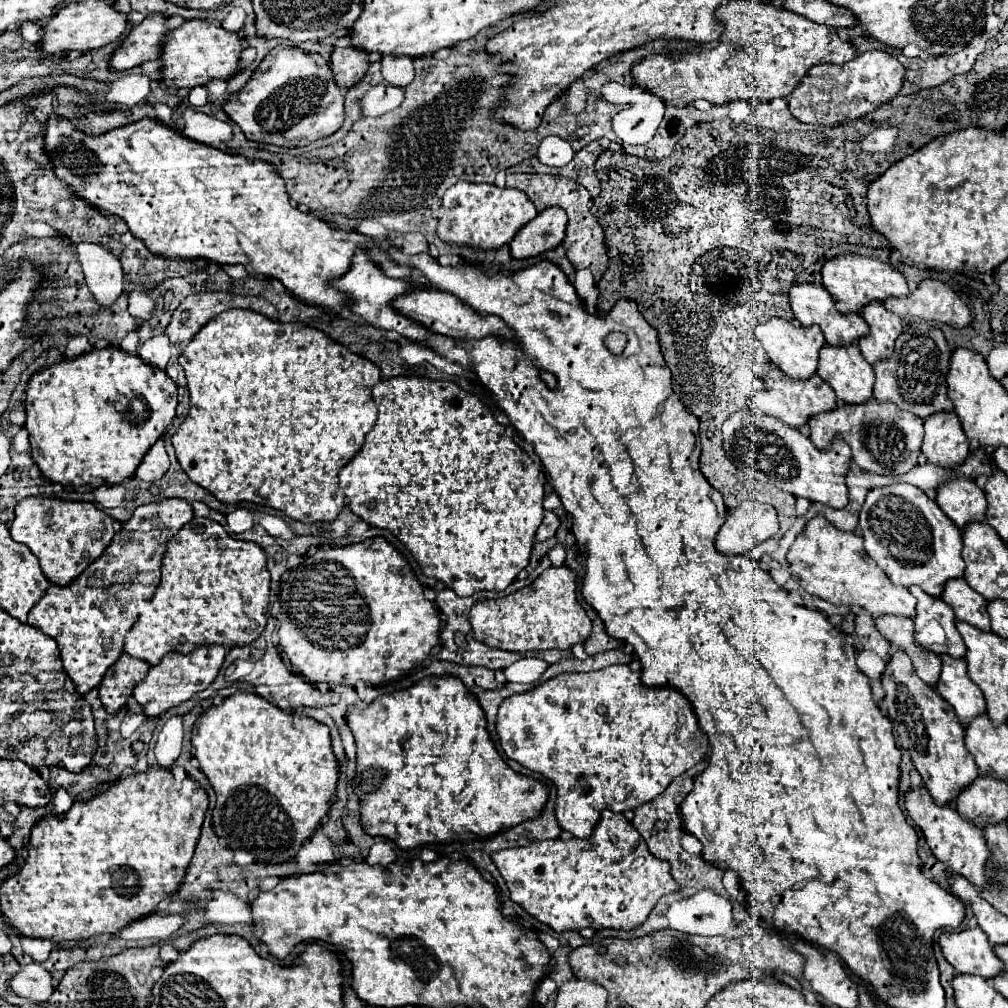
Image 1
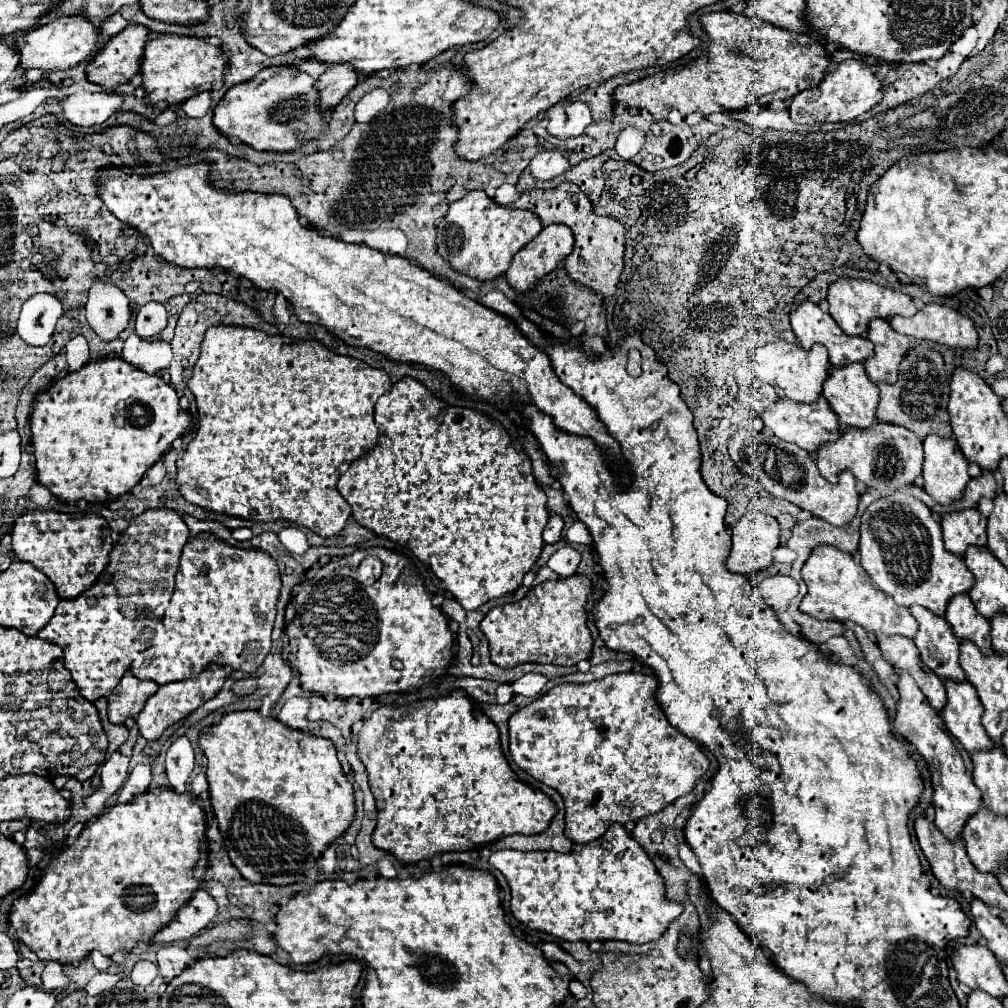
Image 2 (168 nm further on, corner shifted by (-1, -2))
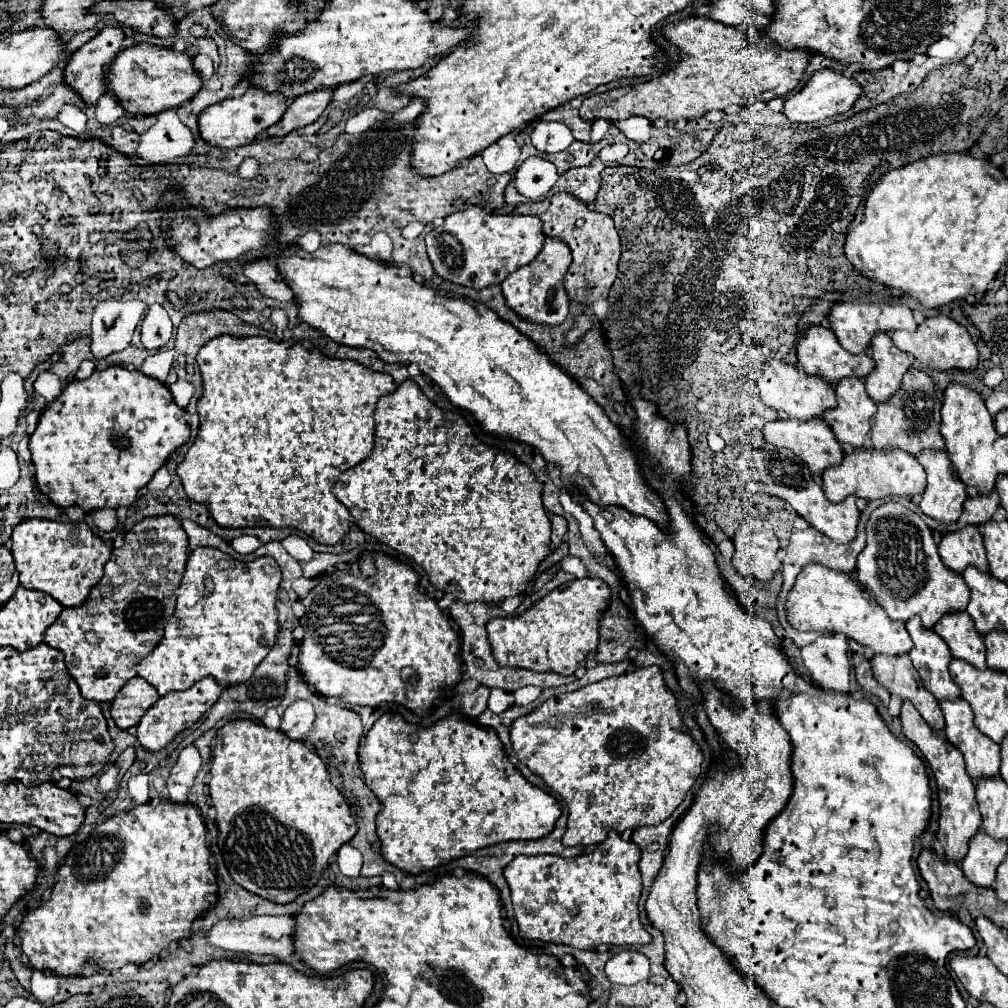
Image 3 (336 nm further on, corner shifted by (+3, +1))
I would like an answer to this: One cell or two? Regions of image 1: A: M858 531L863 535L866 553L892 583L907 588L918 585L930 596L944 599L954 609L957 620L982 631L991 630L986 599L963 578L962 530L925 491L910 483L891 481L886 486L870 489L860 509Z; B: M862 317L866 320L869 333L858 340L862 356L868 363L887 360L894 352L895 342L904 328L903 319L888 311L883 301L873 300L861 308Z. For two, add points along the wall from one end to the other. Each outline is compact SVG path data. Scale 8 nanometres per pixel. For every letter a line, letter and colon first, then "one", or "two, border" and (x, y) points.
A: two, border (962, 577), (955, 576), (950, 579), (944, 585), (940, 593), (941, 596)
B: one

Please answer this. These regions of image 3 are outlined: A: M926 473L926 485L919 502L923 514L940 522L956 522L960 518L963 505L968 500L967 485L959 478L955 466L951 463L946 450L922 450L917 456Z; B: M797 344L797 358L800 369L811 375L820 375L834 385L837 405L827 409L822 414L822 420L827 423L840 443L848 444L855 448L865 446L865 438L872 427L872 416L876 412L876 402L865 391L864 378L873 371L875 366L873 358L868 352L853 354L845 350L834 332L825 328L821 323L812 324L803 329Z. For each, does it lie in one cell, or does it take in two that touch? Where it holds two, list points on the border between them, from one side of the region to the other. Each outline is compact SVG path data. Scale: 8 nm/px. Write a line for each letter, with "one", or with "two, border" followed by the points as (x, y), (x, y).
A: one
B: two, border (863, 379), (856, 375), (849, 375), (842, 377), (834, 385)

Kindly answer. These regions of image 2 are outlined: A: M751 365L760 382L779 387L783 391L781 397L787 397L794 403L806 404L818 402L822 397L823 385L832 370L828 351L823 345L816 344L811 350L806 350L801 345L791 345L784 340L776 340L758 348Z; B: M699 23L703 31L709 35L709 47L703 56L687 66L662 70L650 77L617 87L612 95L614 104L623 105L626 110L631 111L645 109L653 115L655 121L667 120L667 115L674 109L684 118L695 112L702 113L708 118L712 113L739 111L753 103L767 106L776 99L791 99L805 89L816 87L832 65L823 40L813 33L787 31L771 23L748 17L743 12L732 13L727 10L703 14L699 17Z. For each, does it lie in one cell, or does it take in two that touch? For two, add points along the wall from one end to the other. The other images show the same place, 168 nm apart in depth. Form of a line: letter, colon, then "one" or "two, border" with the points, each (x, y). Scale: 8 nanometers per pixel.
A: one
B: one

